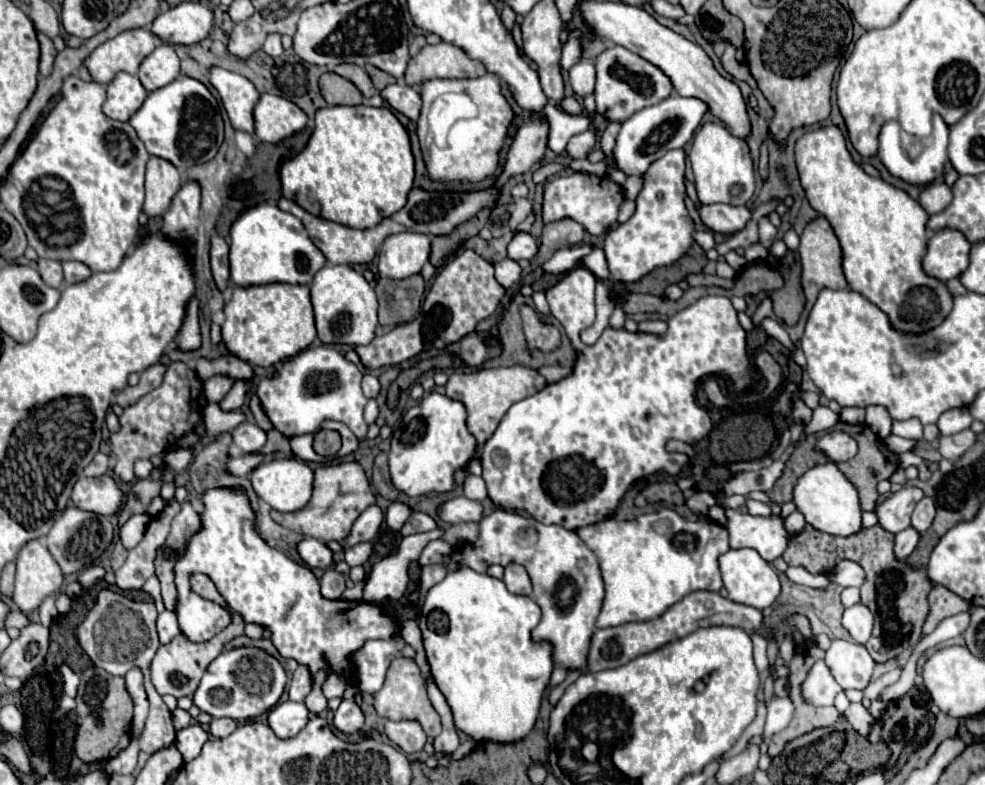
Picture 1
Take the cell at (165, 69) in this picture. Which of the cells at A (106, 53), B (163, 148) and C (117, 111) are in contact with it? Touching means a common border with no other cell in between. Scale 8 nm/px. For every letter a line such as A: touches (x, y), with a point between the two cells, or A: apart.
A: touches (144, 58)
B: touches (165, 84)
C: touches (142, 83)

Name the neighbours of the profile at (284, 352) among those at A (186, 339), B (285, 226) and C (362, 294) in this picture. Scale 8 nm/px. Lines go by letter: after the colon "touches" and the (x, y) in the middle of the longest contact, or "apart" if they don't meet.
A: apart
B: touches (271, 282)
C: touches (313, 312)

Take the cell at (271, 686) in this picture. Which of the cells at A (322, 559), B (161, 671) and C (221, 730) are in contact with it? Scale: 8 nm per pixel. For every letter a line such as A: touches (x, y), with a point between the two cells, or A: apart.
A: apart
B: touches (204, 673)
C: touches (228, 718)

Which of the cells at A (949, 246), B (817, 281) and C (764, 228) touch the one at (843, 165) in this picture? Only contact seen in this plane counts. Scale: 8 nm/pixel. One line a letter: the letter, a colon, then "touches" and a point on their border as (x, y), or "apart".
A: touches (922, 265)
B: touches (840, 246)
C: apart

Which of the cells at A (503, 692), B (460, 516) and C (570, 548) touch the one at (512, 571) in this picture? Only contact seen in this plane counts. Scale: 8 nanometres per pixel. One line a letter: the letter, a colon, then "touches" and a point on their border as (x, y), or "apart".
A: touches (512, 592)
B: apart
C: touches (517, 563)

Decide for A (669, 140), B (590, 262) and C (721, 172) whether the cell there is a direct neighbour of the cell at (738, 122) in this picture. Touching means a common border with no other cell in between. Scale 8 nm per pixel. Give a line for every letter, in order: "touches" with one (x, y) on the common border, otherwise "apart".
A: touches (694, 96)
B: apart
C: touches (732, 133)

